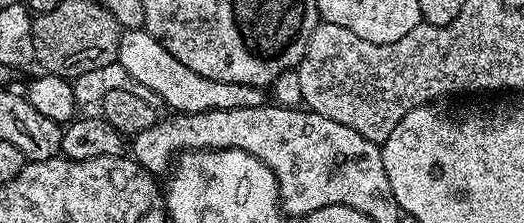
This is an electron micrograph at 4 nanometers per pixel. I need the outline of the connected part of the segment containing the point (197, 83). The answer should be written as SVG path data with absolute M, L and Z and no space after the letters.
M145 29L124 30L117 62L144 92L152 91L160 95L172 107L172 112L181 115L205 113L213 109L253 109L265 103L264 88L229 81L209 81L209 77L193 73L193 69L181 65L181 61L177 61L177 57L173 57L173 53L169 53L169 49L162 47Z

